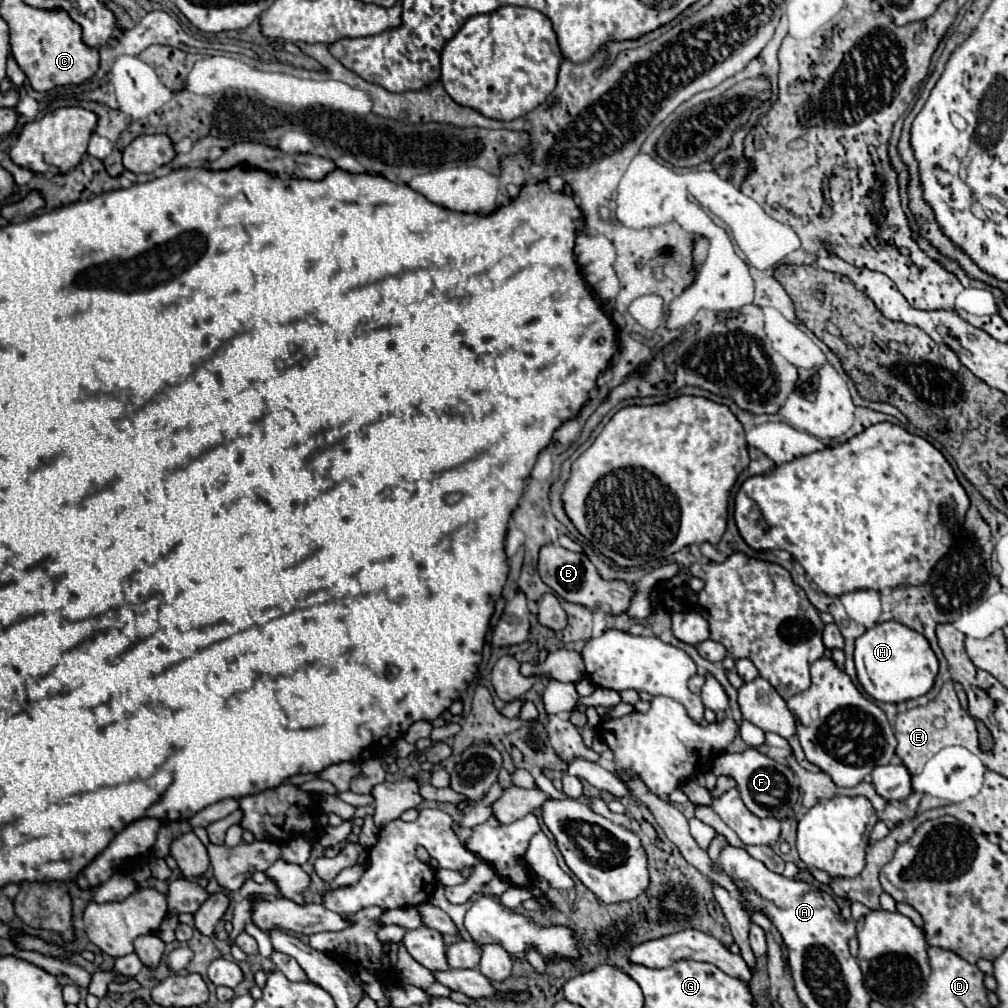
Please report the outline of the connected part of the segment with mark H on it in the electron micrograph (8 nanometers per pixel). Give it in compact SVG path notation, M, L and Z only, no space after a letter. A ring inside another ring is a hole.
M898 621L878 623L860 635L856 639L854 663L864 691L882 703L902 703L926 695L938 675L938 659L926 637Z

